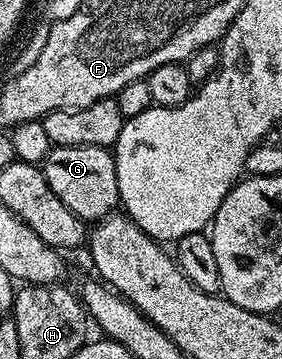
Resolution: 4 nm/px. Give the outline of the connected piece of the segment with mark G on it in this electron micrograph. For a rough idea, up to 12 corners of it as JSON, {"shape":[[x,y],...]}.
{"shape":[[57,145],[42,168],[50,191],[85,223],[120,205],[116,159]]}

